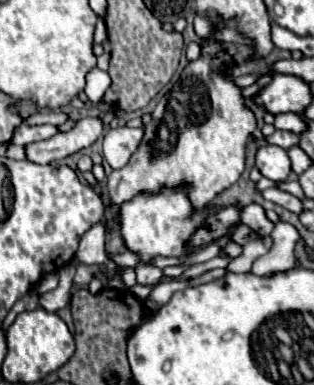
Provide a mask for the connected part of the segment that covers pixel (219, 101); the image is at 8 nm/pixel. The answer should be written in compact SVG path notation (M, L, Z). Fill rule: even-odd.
M206 43L198 61L188 63L178 83L168 91L156 105L152 121L144 125L144 137L130 157L128 165L108 175L106 191L106 219L104 225L118 227L118 211L124 201L134 195L154 195L166 187L184 187L186 195L196 211L206 209L218 193L228 189L244 171L244 149L246 141L256 129L252 111L244 107L240 89L218 75L218 65L228 61L220 57L216 43Z

